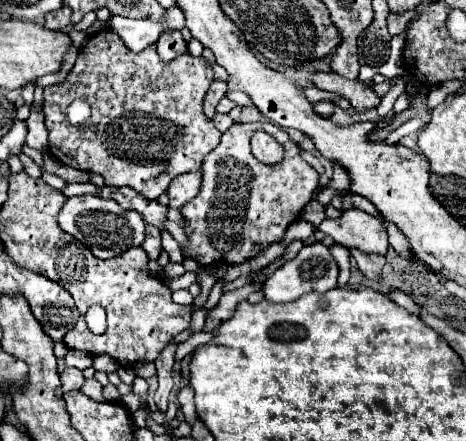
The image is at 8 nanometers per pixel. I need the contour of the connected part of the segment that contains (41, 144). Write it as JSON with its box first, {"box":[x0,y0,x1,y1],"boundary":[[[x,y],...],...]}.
{"box":[26,108,48,150],"boundary":[[[32,108],[26,124],[28,124],[26,144],[34,150],[46,150],[48,148],[48,130],[44,126],[44,116],[40,116],[40,112],[36,112]]]}

